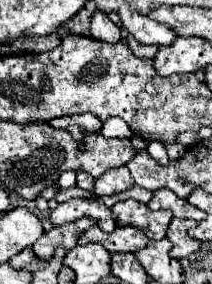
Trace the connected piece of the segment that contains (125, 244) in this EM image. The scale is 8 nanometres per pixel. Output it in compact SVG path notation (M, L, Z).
M90 227L86 233L80 235L78 245L98 243L106 247L110 253L136 253L136 249L142 249L148 245L148 237L134 227L116 227L112 233L104 233L100 227Z

